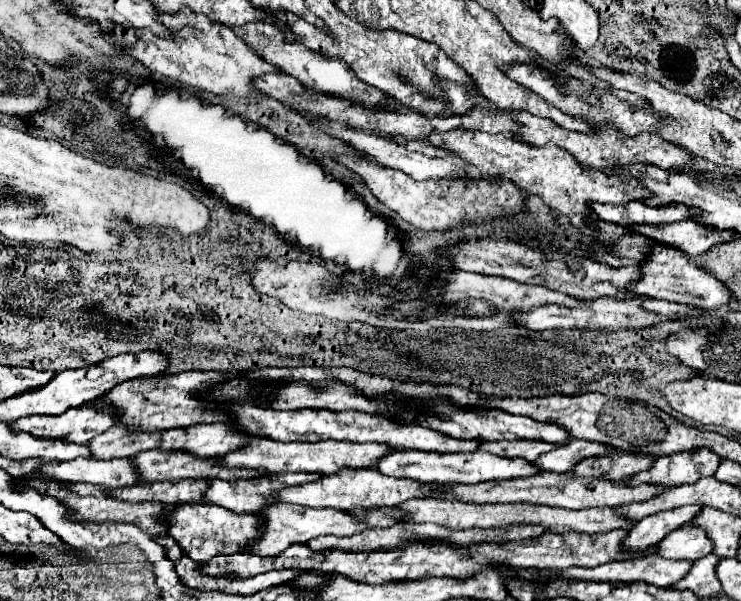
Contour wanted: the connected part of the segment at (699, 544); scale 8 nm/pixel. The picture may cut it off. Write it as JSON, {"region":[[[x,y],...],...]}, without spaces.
{"region":[[[686,525],[686,527],[678,527],[678,531],[672,531],[658,545],[658,555],[668,557],[668,559],[696,561],[712,553],[712,549],[714,545],[702,527]]]}

